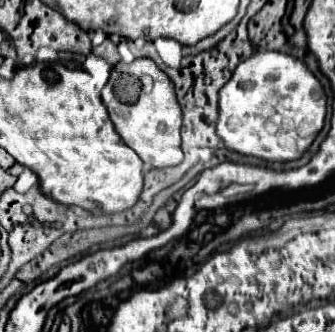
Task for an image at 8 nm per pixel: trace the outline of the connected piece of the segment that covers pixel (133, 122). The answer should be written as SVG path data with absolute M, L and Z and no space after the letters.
M141 57L133 63L117 63L101 91L101 99L109 111L115 131L133 151L137 151L143 163L153 167L173 167L183 161L181 107L175 97L173 81L159 67L155 71L153 59Z

